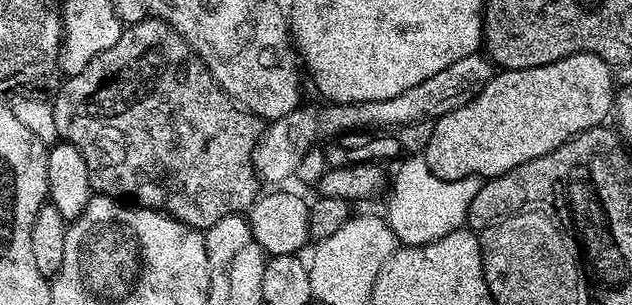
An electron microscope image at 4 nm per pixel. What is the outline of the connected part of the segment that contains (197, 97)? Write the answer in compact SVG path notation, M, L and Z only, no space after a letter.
M147 17L138 23L129 24L123 30L120 41L112 45L112 49L104 49L100 57L92 57L84 73L69 76L58 87L52 102L58 138L80 149L84 157L84 165L88 165L91 188L97 194L107 195L108 198L119 201L129 201L131 204L146 207L149 211L161 211L162 214L171 215L173 219L178 219L184 225L195 229L205 229L216 225L216 221L229 215L249 212L260 194L260 180L254 173L254 151L257 150L258 143L261 142L264 134L263 120L251 111L239 107L226 94L226 90L213 79L197 53L169 27L164 19Z

